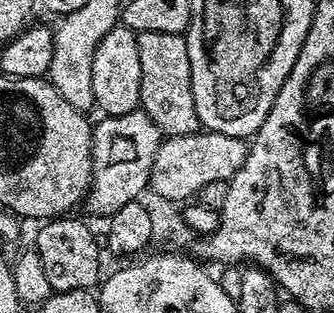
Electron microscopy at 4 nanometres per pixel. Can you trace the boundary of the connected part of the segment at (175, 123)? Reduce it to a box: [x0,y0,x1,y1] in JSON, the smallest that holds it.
[137,32,199,138]

